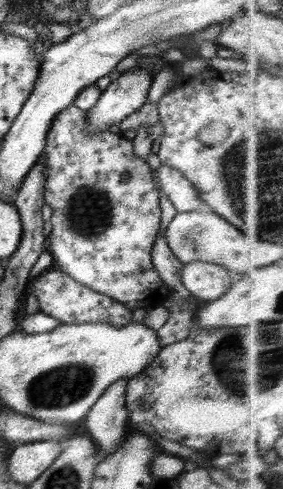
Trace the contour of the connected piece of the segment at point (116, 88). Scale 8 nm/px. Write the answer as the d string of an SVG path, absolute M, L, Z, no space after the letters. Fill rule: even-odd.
M146 67L119 74L102 91L96 105L88 111L88 126L91 133L108 130L110 124L120 122L138 110L146 99L152 83L152 72Z

